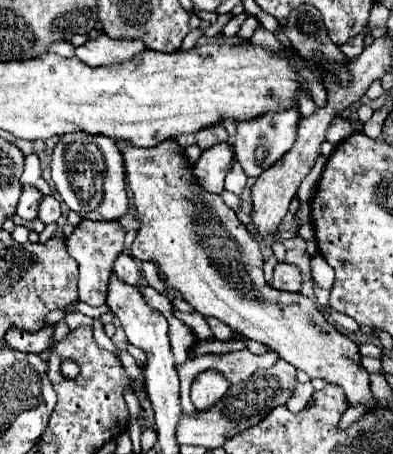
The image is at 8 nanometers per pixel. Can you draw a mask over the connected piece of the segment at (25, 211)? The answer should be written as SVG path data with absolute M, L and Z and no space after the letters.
M25 185L23 193L21 193L21 199L17 203L17 215L27 219L27 221L37 219L37 209L39 209L41 199L43 199L43 193L37 187Z

